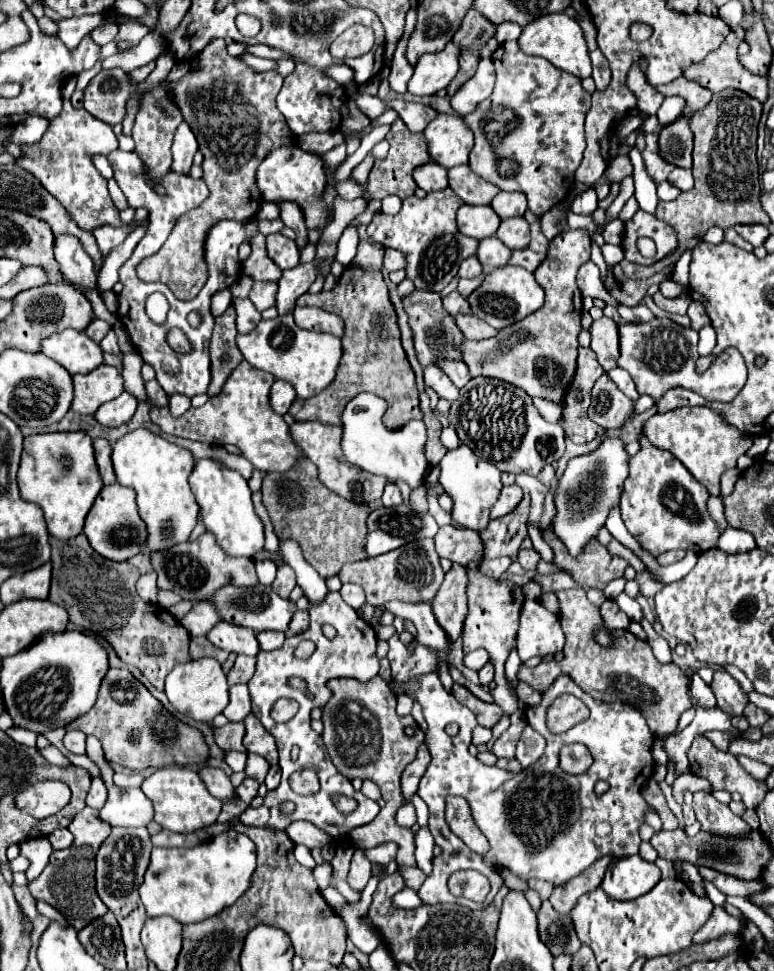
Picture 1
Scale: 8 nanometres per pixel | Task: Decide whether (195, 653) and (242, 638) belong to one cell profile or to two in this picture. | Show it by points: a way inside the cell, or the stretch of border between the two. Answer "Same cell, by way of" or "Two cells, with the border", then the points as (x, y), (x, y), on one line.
Two cells, with the border (206, 636), (216, 647), (219, 647), (220, 649), (227, 651), (229, 654)

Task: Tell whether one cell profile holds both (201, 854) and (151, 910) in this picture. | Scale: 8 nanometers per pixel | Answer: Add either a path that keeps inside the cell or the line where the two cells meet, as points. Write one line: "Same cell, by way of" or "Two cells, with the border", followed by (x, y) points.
Same cell, by way of (173, 882)

